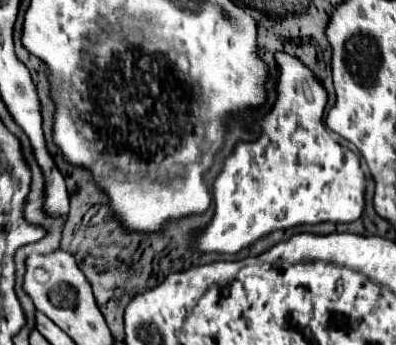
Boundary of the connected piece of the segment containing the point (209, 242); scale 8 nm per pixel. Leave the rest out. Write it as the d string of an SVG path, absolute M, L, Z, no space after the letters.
M276 52L274 60L278 64L278 82L276 82L276 102L272 110L262 118L262 132L252 142L238 142L234 152L224 160L220 174L214 180L214 216L196 236L198 252L218 252L218 254L238 254L242 248L252 246L262 236L268 236L276 230L294 228L298 224L320 224L320 222L356 222L364 214L364 194L366 194L366 176L360 166L360 158L334 142L322 124L324 106L326 106L326 88L314 76L314 72L296 56L286 52Z

